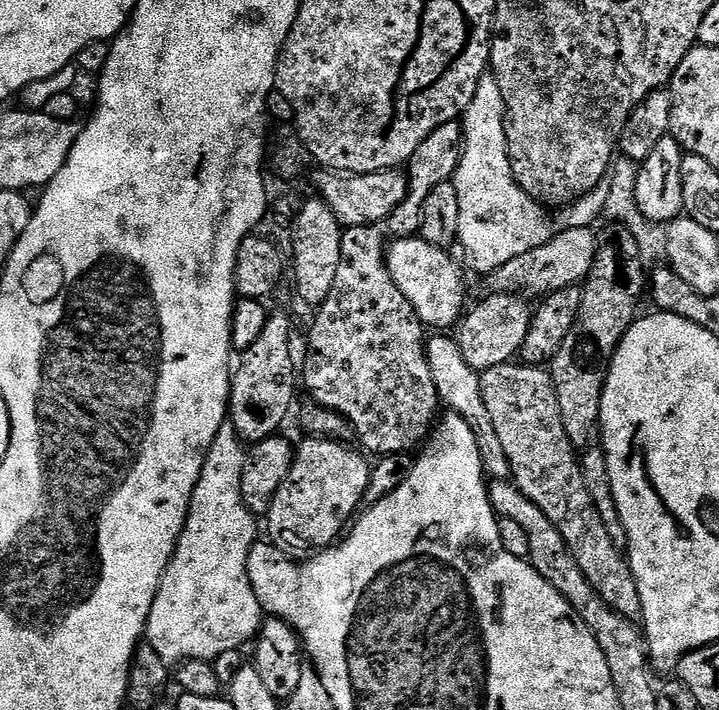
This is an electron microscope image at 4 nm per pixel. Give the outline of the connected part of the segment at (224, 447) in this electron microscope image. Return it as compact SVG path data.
M221 434L204 456L204 467L192 491L184 528L176 539L176 548L168 559L164 577L149 607L146 625L146 643L157 651L168 666L176 666L186 660L215 661L215 656L236 648L253 639L262 623L262 609L248 581L248 549L257 543L257 517L243 502L240 493L245 449L235 434Z

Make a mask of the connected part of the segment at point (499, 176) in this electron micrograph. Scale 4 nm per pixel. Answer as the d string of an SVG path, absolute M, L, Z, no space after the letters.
M485 74L475 88L476 97L469 102L462 119L462 151L454 177L454 203L458 206L454 236L460 239L469 266L476 272L491 274L511 259L550 242L553 228L548 228L550 217L544 220L540 216L544 204L526 195L512 173L504 133L504 109L495 79Z

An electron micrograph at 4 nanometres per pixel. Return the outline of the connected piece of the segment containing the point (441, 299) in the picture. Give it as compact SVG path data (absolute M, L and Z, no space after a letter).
M396 238L386 248L388 269L398 290L402 290L405 298L412 303L412 311L419 323L429 329L432 327L432 330L447 329L444 327L452 322L454 324L462 314L464 276L446 253L443 247L436 247L421 238Z

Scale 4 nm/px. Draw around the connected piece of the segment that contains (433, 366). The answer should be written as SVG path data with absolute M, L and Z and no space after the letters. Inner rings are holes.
M432 334L427 337L426 351L428 354L428 365L434 374L434 386L440 395L441 405L448 412L456 412L474 430L474 438L478 442L478 450L482 458L482 466L485 473L492 480L507 480L510 473L508 471L508 459L502 451L502 442L498 439L498 434L494 430L494 421L486 410L486 405L482 402L482 386L480 385L480 373L462 358L459 343L452 340L448 334Z

